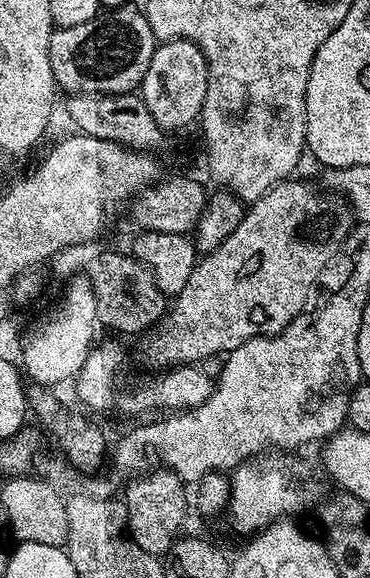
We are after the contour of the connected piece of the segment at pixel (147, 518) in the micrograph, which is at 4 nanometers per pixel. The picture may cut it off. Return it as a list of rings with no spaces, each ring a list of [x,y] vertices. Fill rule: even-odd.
[[[166,468],[154,469],[148,476],[134,477],[128,483],[123,499],[128,510],[129,536],[141,550],[159,558],[168,553],[170,545],[183,530],[187,516],[186,485]]]

